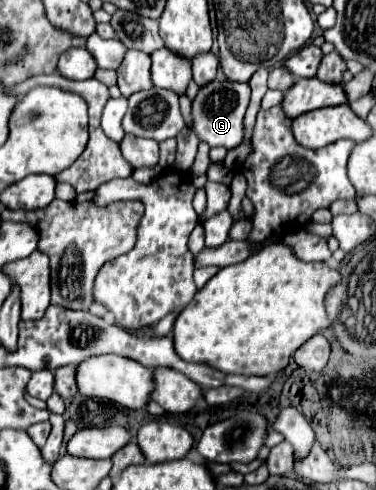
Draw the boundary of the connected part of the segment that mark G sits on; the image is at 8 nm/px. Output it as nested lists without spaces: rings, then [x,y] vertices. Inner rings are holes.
[[[215,79],[213,83],[201,87],[193,101],[193,121],[195,121],[193,133],[201,141],[207,141],[211,147],[225,147],[225,149],[237,147],[245,137],[243,119],[249,105],[249,97],[251,97],[249,83],[231,83]]]

